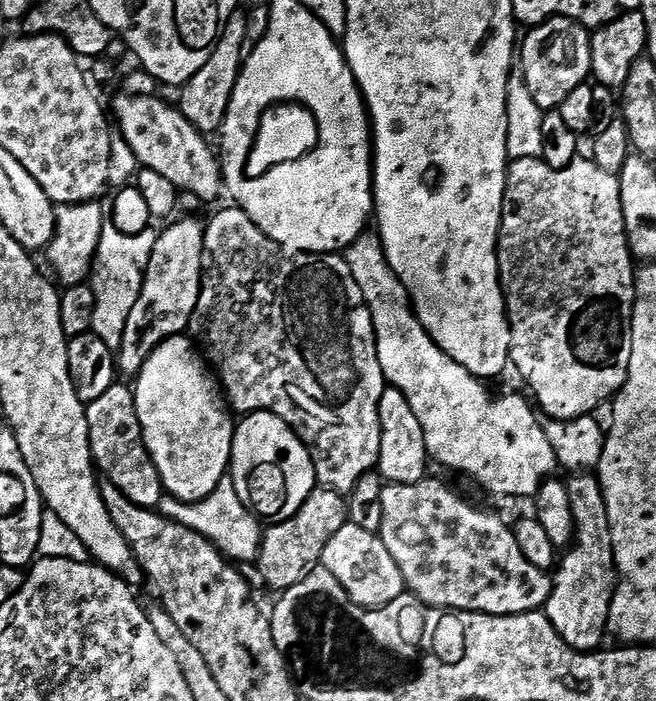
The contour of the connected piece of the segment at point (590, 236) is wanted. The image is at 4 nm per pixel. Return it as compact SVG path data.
M542 158L511 161L496 257L512 331L511 367L528 383L545 417L573 420L593 415L599 404L607 405L619 392L630 364L636 272L622 214L619 175L602 170L591 158L577 158L565 168L552 168Z

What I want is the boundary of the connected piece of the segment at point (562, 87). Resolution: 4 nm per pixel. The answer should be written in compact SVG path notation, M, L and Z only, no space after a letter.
M551 16L549 20L527 29L528 37L523 37L519 49L522 52L522 70L525 71L526 86L534 101L543 110L556 110L562 102L566 102L566 94L578 86L582 86L591 77L592 63L590 62L590 46L592 37L589 29L584 28L578 22L567 20L561 16Z

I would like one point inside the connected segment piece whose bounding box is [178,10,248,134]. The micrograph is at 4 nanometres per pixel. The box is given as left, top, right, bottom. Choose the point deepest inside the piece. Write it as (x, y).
(204, 100)

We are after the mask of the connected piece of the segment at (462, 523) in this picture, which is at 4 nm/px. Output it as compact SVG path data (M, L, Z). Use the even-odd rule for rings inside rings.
M425 478L417 484L385 483L381 490L382 524L378 535L390 550L402 572L405 589L423 604L461 612L481 612L491 616L517 616L539 612L552 593L553 577L543 568L530 566L526 554L518 550L516 533L492 512L475 508L440 480Z

